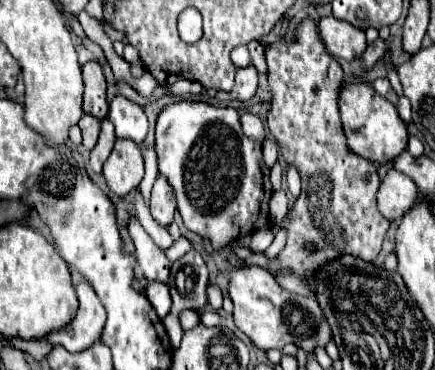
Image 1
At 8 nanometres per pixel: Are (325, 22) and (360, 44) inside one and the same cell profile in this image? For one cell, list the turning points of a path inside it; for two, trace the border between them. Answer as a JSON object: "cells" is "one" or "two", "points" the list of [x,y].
{"cells":"one","points":[[357,38]]}

